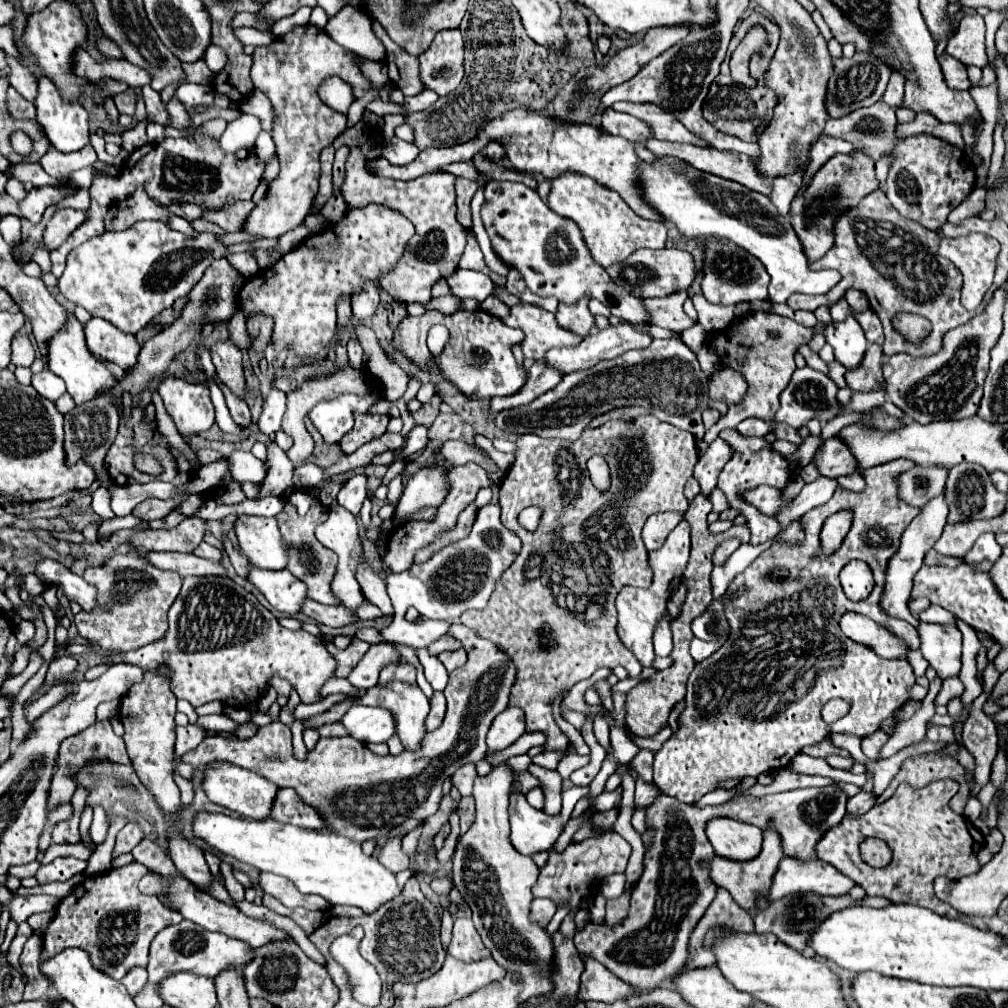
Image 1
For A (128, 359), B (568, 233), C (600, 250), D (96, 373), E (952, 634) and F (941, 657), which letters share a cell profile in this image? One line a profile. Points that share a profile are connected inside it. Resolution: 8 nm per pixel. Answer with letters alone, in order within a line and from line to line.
A
B
C
D
E F

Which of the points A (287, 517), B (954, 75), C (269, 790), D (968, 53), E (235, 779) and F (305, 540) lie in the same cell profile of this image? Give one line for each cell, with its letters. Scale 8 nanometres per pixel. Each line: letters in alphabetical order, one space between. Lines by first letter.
A F
B
C E
D

